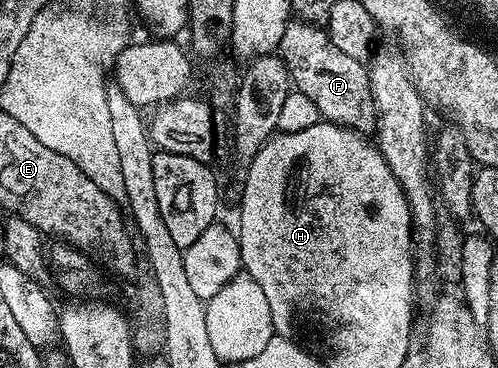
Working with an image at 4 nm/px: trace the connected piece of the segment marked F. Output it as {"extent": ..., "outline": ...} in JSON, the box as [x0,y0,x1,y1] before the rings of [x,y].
{"extent":[280,18,378,134],"outline":[[[294,18],[284,30],[280,55],[286,63],[293,87],[315,103],[323,121],[370,134],[378,123],[367,65],[350,58],[332,42],[325,27]]]}

